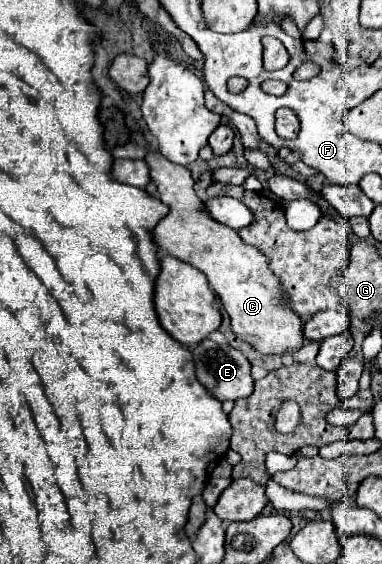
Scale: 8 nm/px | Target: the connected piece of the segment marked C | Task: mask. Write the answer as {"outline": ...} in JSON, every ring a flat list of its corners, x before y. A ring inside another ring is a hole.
{"outline":[[149,149,149,155,145,157,145,161,151,167,151,179,155,181,157,189,159,189,159,199,171,209,169,215,163,217,159,221,159,225,155,227,155,231,153,231,155,243,159,243,159,251,167,253,171,257,177,257,181,261,187,261,189,265,197,267,199,271,203,271,207,275,209,285,213,287,217,297,221,297,221,303,223,303,225,311,231,317,233,333,239,339,243,339,245,343,249,343,257,353,261,353,261,355,287,355,287,353,293,355,293,353,297,353,303,347,303,341,305,341,303,339,303,321,291,309,291,303,289,303,287,293,283,291,283,287,279,283,279,277,269,267,267,255,263,255,259,249,243,243,241,237,237,235,237,231,233,231,227,225,221,225,221,223,213,221,203,211,203,203,195,195,195,189,193,189,191,173,183,165,175,165,171,161,163,159,163,155,159,155,151,149]]}

